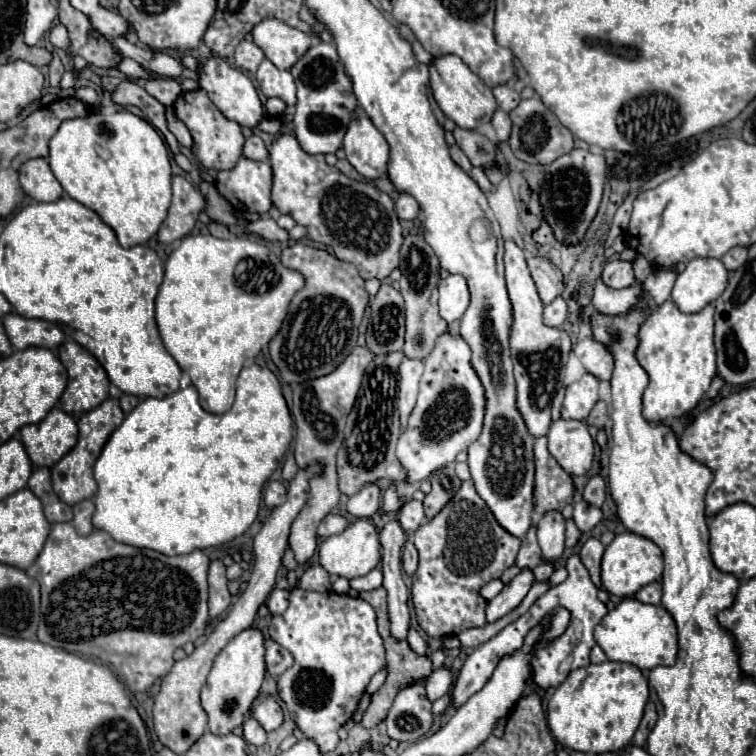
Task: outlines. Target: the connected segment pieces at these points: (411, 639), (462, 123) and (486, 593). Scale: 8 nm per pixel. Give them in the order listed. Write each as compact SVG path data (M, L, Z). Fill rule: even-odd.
M410 628L410 632L408 632L408 644L410 644L412 652L426 654L426 642L424 642L424 638L414 628Z
M442 56L436 58L430 66L430 84L434 98L440 106L440 110L456 122L456 126L466 130L476 130L482 122L490 122L492 114L496 112L498 104L492 94L492 88L488 88L458 56ZM482 86L482 92L480 92Z
M492 580L492 582L488 582L482 590L480 590L480 594L486 598L486 600L492 600L500 590L504 588L504 584L502 584L502 580Z

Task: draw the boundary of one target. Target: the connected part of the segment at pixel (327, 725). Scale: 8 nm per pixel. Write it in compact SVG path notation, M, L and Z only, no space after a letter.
M294 588L290 592L290 606L284 614L274 616L270 622L270 638L294 656L294 664L278 678L278 694L284 700L292 720L300 732L314 740L322 754L336 750L340 738L338 730L352 718L370 678L386 668L384 640L378 634L374 608L362 598L350 598L336 592L308 592Z

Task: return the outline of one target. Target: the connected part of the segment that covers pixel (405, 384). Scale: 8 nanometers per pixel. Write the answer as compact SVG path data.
M404 358L402 366L400 366L398 410L400 410L400 426L402 426L402 430L406 430L406 418L410 416L410 410L414 410L422 370L424 370L424 364L420 360L410 360L410 358Z

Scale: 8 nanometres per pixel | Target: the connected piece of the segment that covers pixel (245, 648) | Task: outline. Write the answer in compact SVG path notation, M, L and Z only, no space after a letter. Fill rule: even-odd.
M246 628L234 636L216 656L206 686L202 688L202 706L208 712L210 732L230 734L234 728L242 726L244 718L252 710L252 702L260 694L260 686L266 674L264 652L264 634L258 628Z

